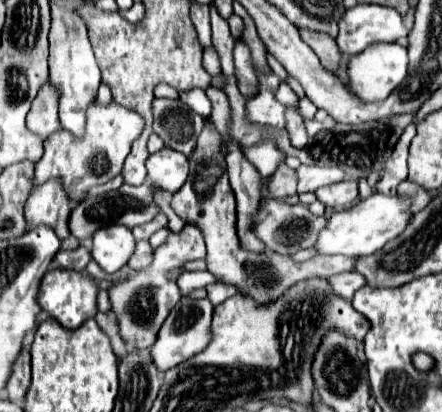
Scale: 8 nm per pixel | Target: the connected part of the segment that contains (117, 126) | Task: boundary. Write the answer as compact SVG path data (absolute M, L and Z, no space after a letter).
M94 100L86 110L84 138L72 138L68 130L60 130L60 134L52 134L52 138L44 142L44 156L36 164L34 186L40 186L50 178L62 178L64 190L68 192L70 200L82 200L88 188L104 184L120 174L124 158L128 156L128 150L134 138L140 136L142 128L144 120L136 112L120 106L118 102L100 104L98 100Z

